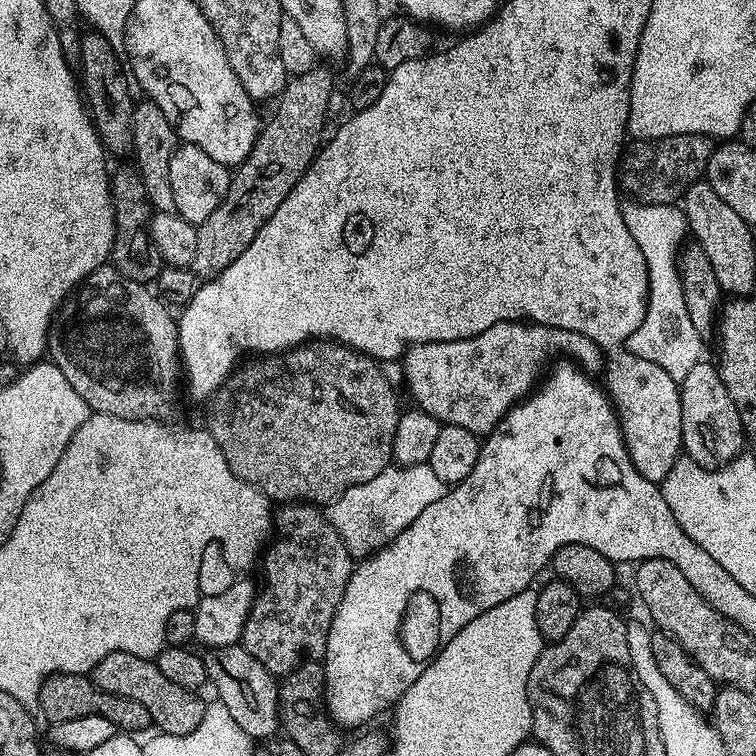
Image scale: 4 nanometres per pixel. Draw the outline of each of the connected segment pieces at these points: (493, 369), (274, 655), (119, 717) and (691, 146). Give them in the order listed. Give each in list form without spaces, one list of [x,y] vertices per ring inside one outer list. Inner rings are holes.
[[[515,320],[490,326],[490,330],[482,330],[482,334],[474,338],[454,342],[413,344],[402,357],[402,367],[406,388],[412,391],[413,398],[420,403],[417,404],[419,411],[428,412],[434,419],[439,420],[441,425],[462,426],[475,436],[483,438],[495,430],[498,422],[510,409],[537,387],[545,371],[544,363],[551,356],[567,358],[589,374],[596,374],[596,371],[599,373],[605,367],[605,353],[590,338],[582,334],[574,334],[570,330],[558,330],[541,324]]]
[[[288,502],[281,508],[274,516],[268,553],[267,548],[263,553],[268,581],[252,601],[242,637],[242,647],[277,678],[323,657],[334,614],[354,567],[353,556],[338,530],[317,505]]]
[[[56,672],[48,676],[40,683],[39,708],[41,714],[48,719],[49,725],[70,722],[70,718],[86,718],[89,714],[98,714],[98,718],[106,718],[109,722],[114,722],[114,726],[124,734],[140,734],[136,732],[144,731],[147,733],[153,727],[150,710],[146,710],[142,702],[134,702],[134,698],[122,698],[118,694],[110,694],[99,688],[87,675]]]
[[[667,136],[661,140],[637,140],[627,145],[622,156],[622,188],[641,204],[676,204],[695,180],[707,173],[714,144],[706,136]]]

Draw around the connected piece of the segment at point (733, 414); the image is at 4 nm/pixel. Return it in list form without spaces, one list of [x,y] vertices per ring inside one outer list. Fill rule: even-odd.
[[[701,358],[694,370],[690,370],[690,374],[679,381],[679,387],[682,398],[683,451],[687,459],[703,468],[721,468],[741,455],[746,448],[742,418],[720,378],[717,365],[707,364],[707,359]]]

